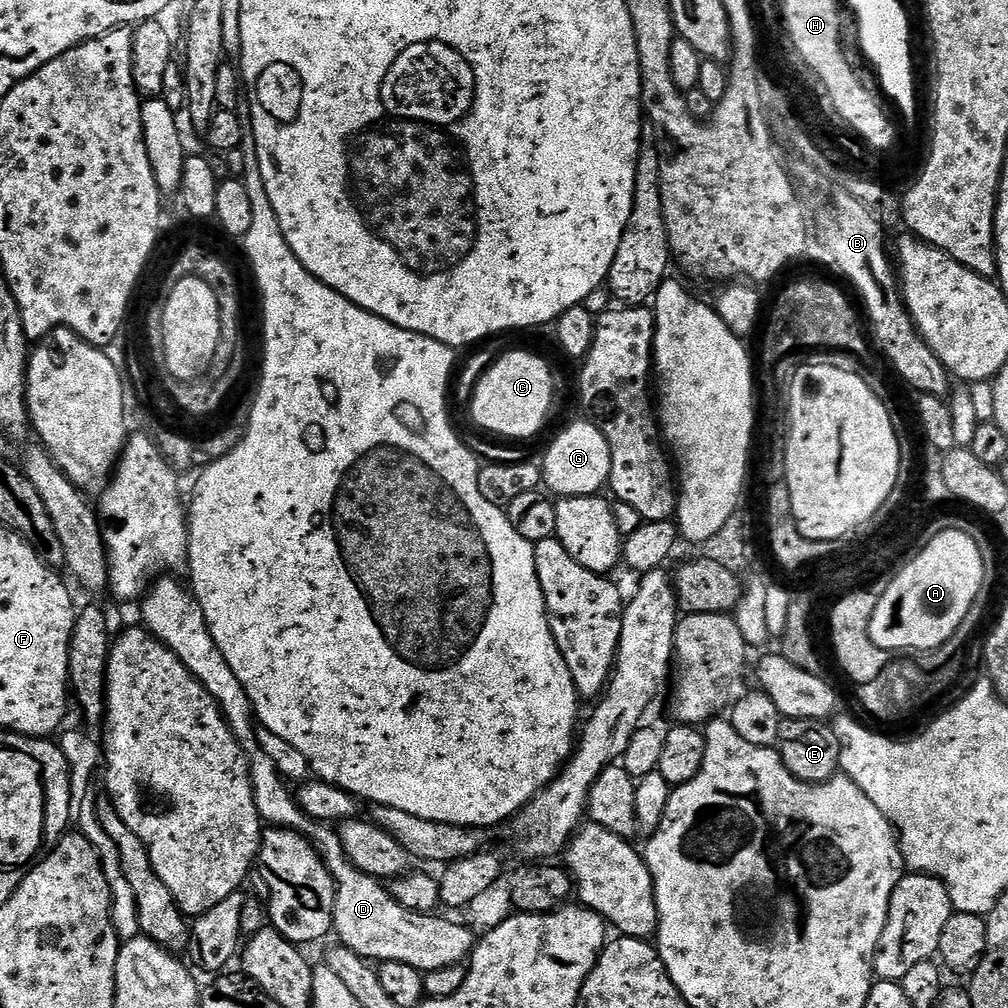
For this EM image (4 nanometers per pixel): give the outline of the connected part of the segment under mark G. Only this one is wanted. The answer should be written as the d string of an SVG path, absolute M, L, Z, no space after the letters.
M591 422L572 424L565 432L556 436L556 441L548 448L542 459L542 480L549 493L557 497L594 496L600 487L608 484L610 474L610 445L600 433L600 429Z

